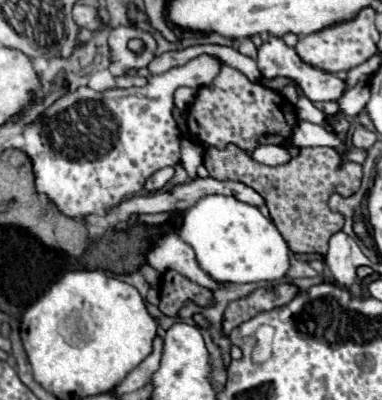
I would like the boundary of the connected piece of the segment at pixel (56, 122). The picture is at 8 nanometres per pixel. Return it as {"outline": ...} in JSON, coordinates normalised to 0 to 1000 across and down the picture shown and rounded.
{"outline":[[[529,135],[482,165],[450,170],[414,190],[393,190],[387,210],[372,220],[293,220],[277,230],[246,230],[241,220],[220,215],[178,230],[173,240],[147,250],[94,305],[63,320],[68,360],[58,375],[84,395],[94,475],[131,490],[157,530],[188,545],[230,540],[230,530],[272,530],[272,520],[293,520],[293,510],[314,510],[314,500],[366,485],[377,455],[403,430],[435,415],[461,415],[471,405],[476,335],[450,295],[455,225],[466,215],[497,215],[518,225],[550,210],[576,170],[581,155],[565,140]]]}

